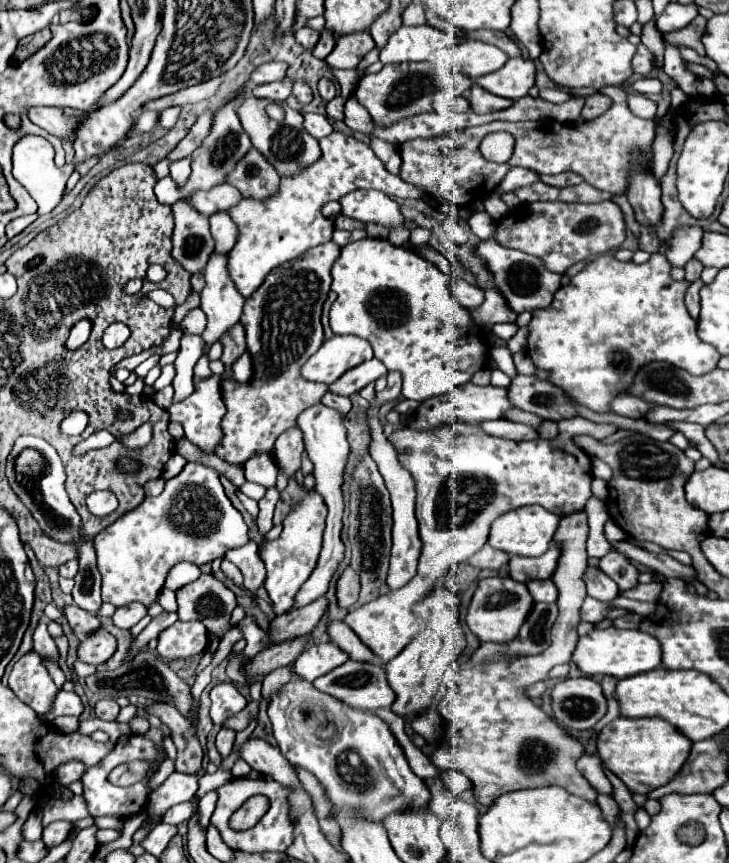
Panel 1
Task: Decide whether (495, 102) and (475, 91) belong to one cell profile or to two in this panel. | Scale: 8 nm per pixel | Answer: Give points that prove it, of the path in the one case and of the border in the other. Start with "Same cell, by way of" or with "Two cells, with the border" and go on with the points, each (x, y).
Same cell, by way of (487, 101)

